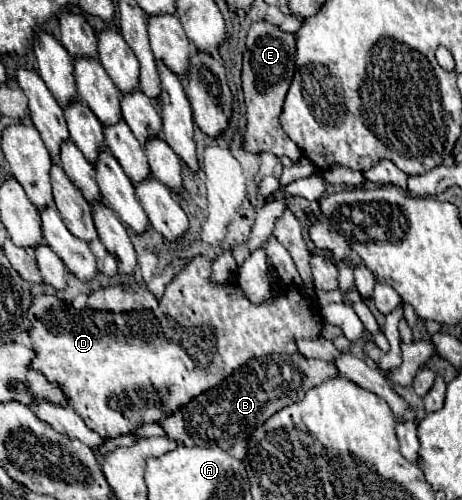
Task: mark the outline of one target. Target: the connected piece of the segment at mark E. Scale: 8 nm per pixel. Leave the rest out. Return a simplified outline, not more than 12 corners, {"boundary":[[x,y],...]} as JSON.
{"boundary":[[259,20],[247,34],[245,150],[297,160],[279,114],[295,34]]}

